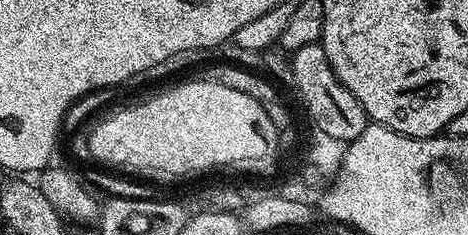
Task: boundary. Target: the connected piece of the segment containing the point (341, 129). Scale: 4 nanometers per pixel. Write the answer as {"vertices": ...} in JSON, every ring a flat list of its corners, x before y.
{"vertices":[[320,42,307,44,307,48,292,51,291,63,294,72,292,85,301,93,301,98,305,101,305,110,314,122,314,127,338,140,347,143,355,141,366,126,370,125,371,119,366,114,363,104,359,104,359,100,351,96,351,92,339,80,339,76,335,76,331,60,327,60,327,52]]}

